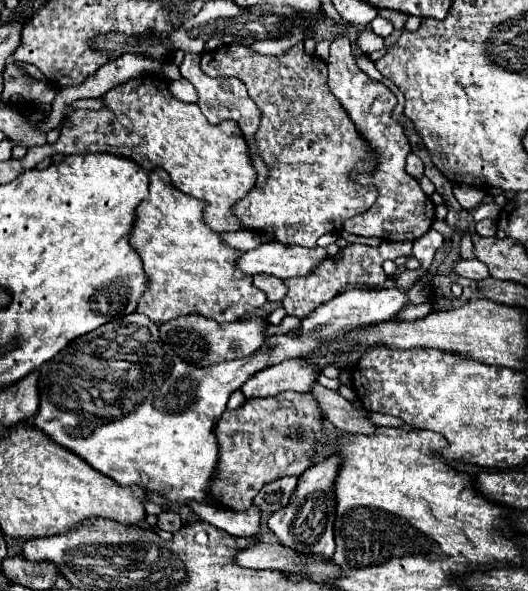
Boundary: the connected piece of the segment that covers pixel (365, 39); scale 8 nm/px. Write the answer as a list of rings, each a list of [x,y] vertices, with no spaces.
[[[365,28],[365,30],[359,34],[357,44],[359,44],[359,48],[361,48],[365,54],[371,54],[371,52],[381,50],[381,48],[385,46],[383,38],[377,36],[377,34],[373,34],[373,30],[369,30],[369,28]]]

